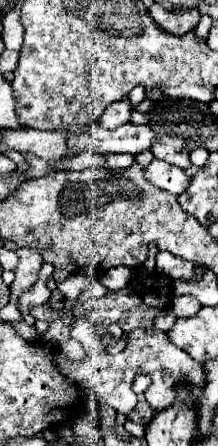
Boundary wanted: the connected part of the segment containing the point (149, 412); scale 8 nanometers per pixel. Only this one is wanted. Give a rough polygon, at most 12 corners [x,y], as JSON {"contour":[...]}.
{"contour":[[147,400],[133,408],[129,420],[147,426],[157,410]]}

